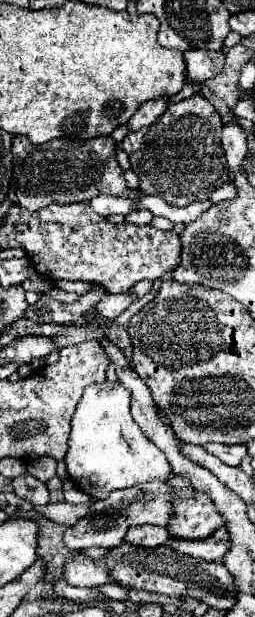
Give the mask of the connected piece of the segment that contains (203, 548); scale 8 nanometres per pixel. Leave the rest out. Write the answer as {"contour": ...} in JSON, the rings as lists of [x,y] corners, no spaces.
{"contour":[[[222,526],[220,530],[216,530],[206,540],[192,542],[192,540],[170,538],[168,540],[168,546],[172,546],[174,550],[178,550],[178,552],[182,552],[186,556],[202,558],[206,562],[216,562],[216,560],[220,562],[224,558],[224,552],[228,552],[228,548],[230,548],[230,536],[228,536],[228,530]]]}

